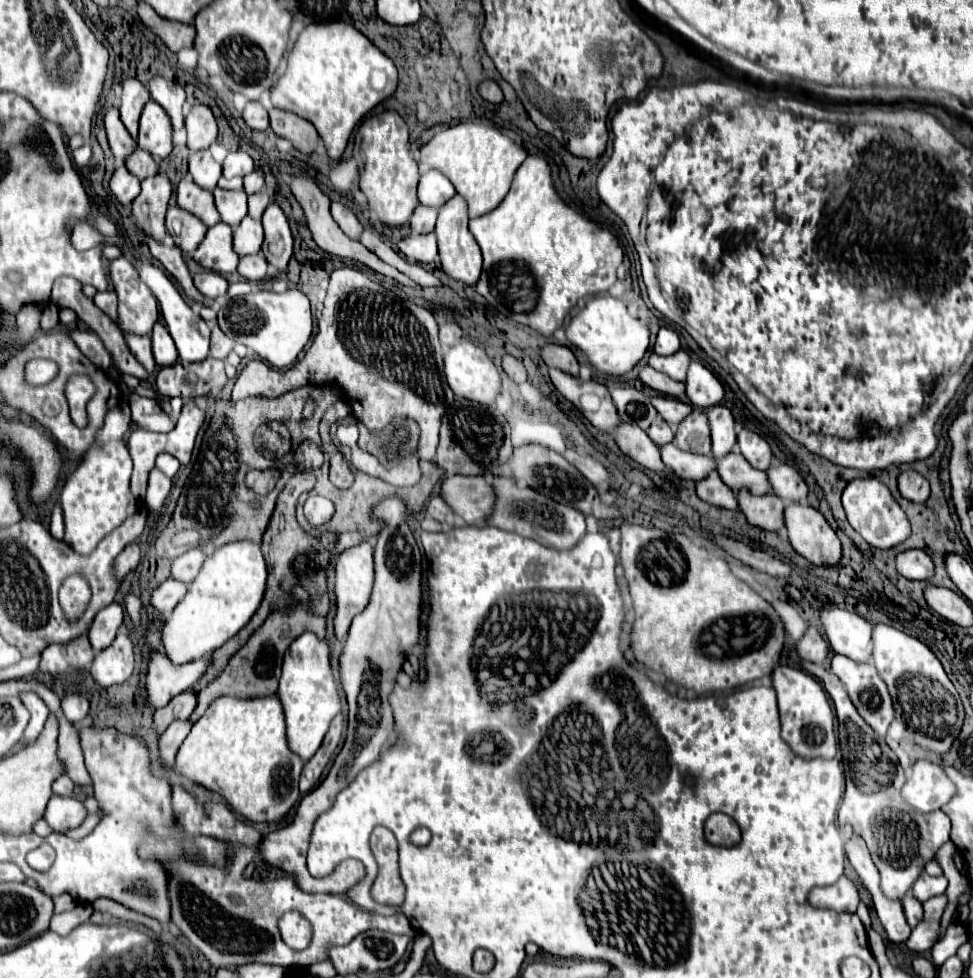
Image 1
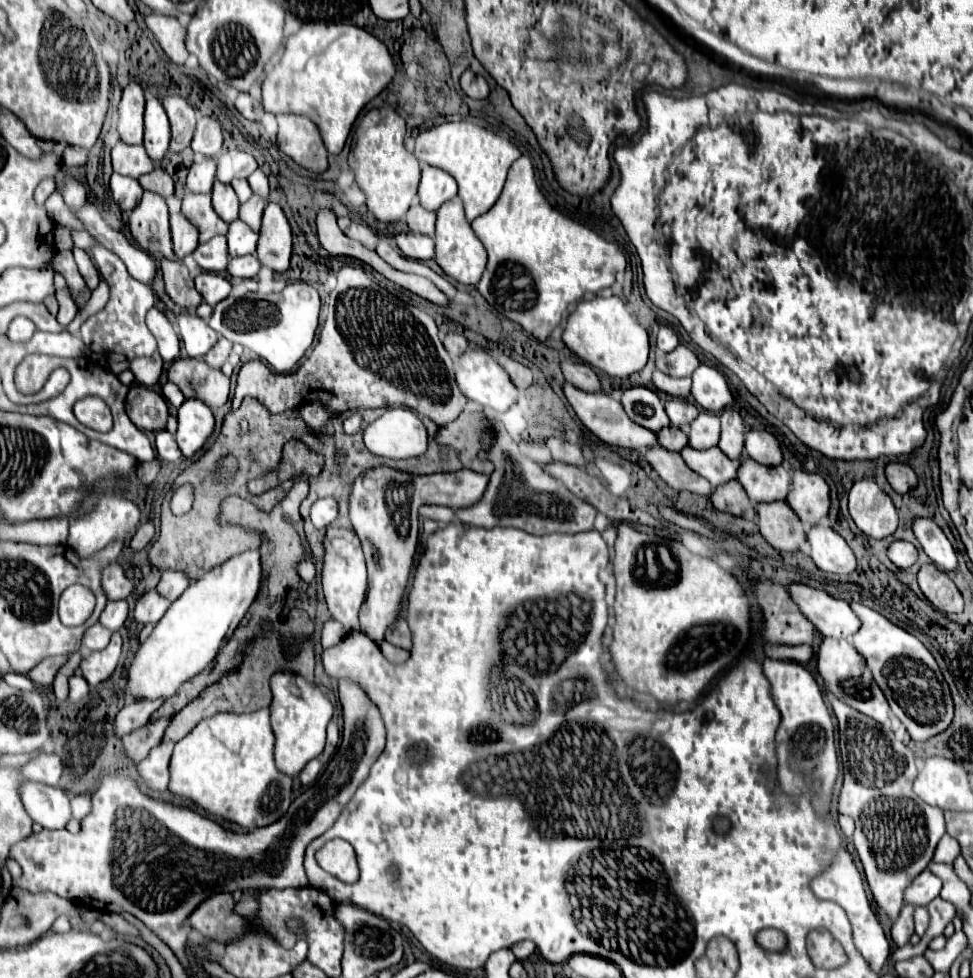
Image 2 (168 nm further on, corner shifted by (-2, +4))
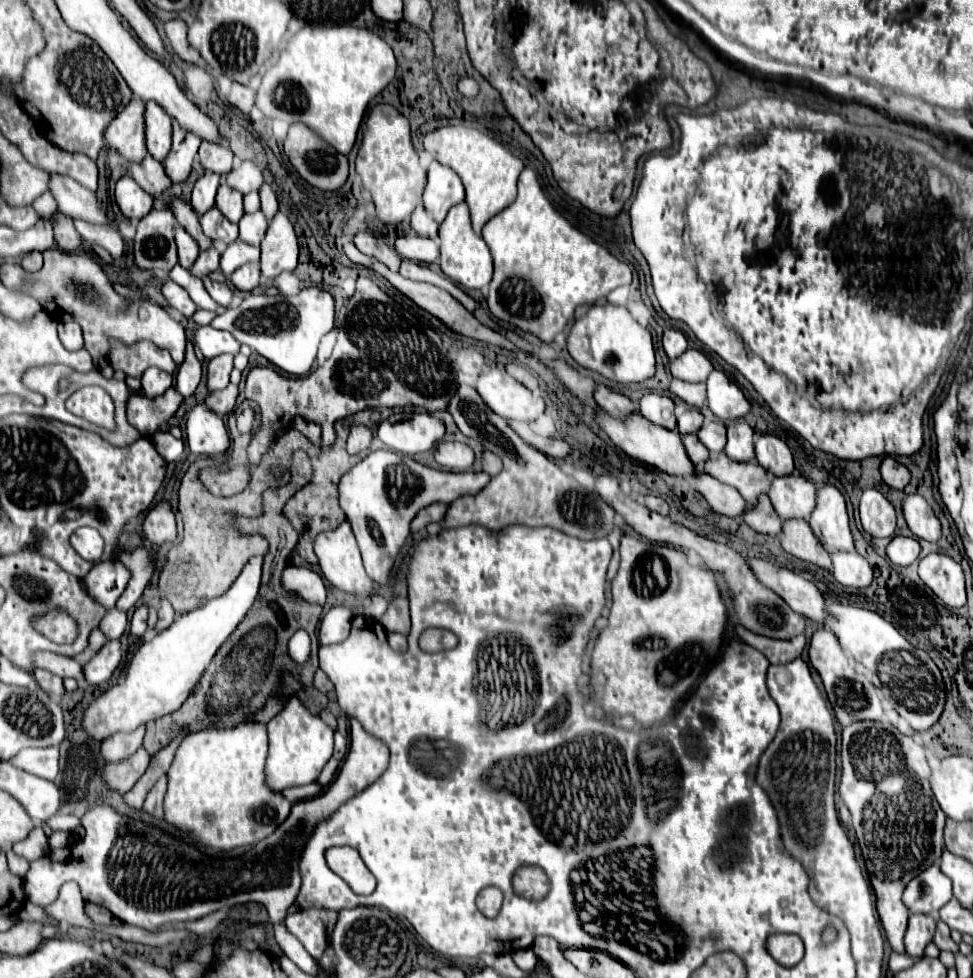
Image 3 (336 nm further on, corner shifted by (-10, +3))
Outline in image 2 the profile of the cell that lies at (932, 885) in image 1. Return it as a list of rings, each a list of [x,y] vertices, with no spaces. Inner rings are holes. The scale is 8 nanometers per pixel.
[[[925,869],[919,877],[911,881],[911,885],[905,889],[905,903],[927,907],[941,891],[939,877],[935,877],[929,869]]]

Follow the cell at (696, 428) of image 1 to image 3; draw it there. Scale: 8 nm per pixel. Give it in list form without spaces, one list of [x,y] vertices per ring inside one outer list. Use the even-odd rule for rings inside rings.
[[[705,420],[697,436],[709,448],[709,452],[723,452],[725,448],[725,424],[723,422]]]

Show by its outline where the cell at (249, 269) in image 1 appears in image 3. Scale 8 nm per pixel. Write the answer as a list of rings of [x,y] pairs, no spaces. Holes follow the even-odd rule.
[[[251,262],[251,264],[245,264],[241,268],[237,268],[233,274],[231,274],[231,282],[239,288],[239,290],[253,290],[261,280],[261,272],[259,272],[259,264],[257,262]]]

